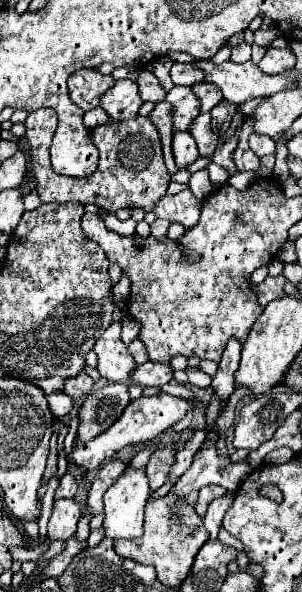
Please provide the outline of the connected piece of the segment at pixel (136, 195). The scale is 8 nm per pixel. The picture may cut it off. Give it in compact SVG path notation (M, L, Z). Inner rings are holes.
M38 109L32 111L26 119L26 145L30 147L32 155L32 169L38 181L38 195L42 203L68 203L78 201L82 205L94 203L104 207L106 211L116 213L124 207L140 207L144 213L154 209L154 203L166 195L170 175L162 161L162 145L158 139L156 127L146 117L130 119L126 123L108 121L92 131L94 143L100 149L100 165L92 177L86 179L72 179L64 175L56 175L52 171L50 161L50 146L56 131L56 111L52 109Z

